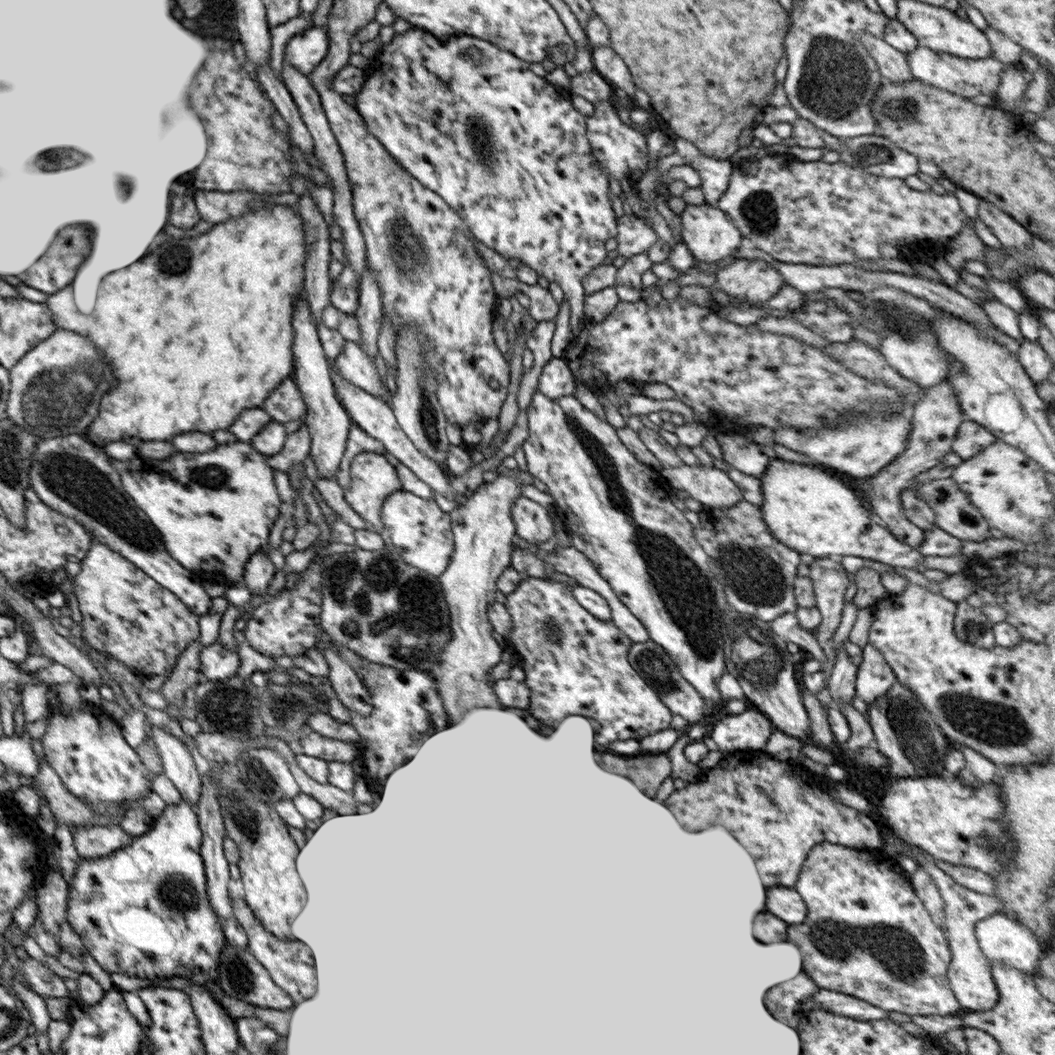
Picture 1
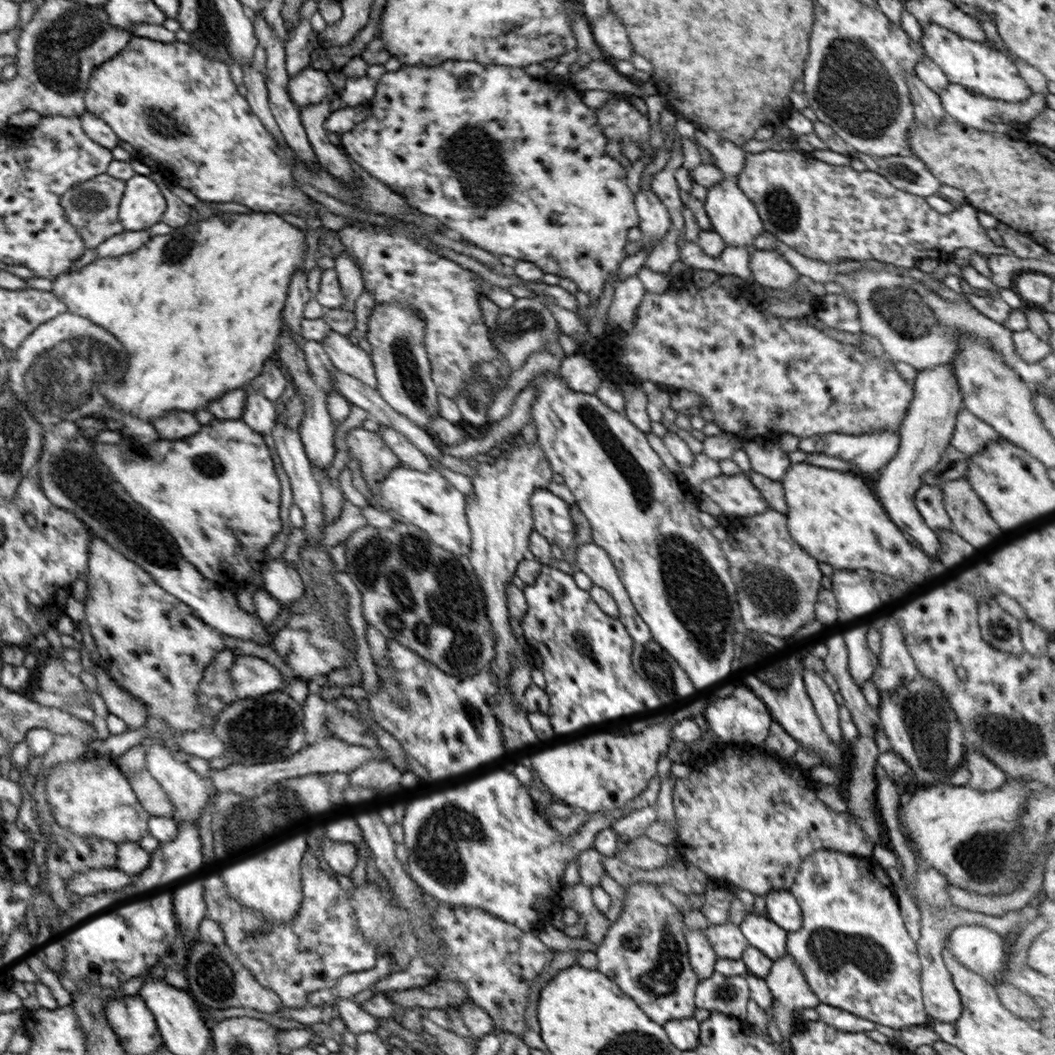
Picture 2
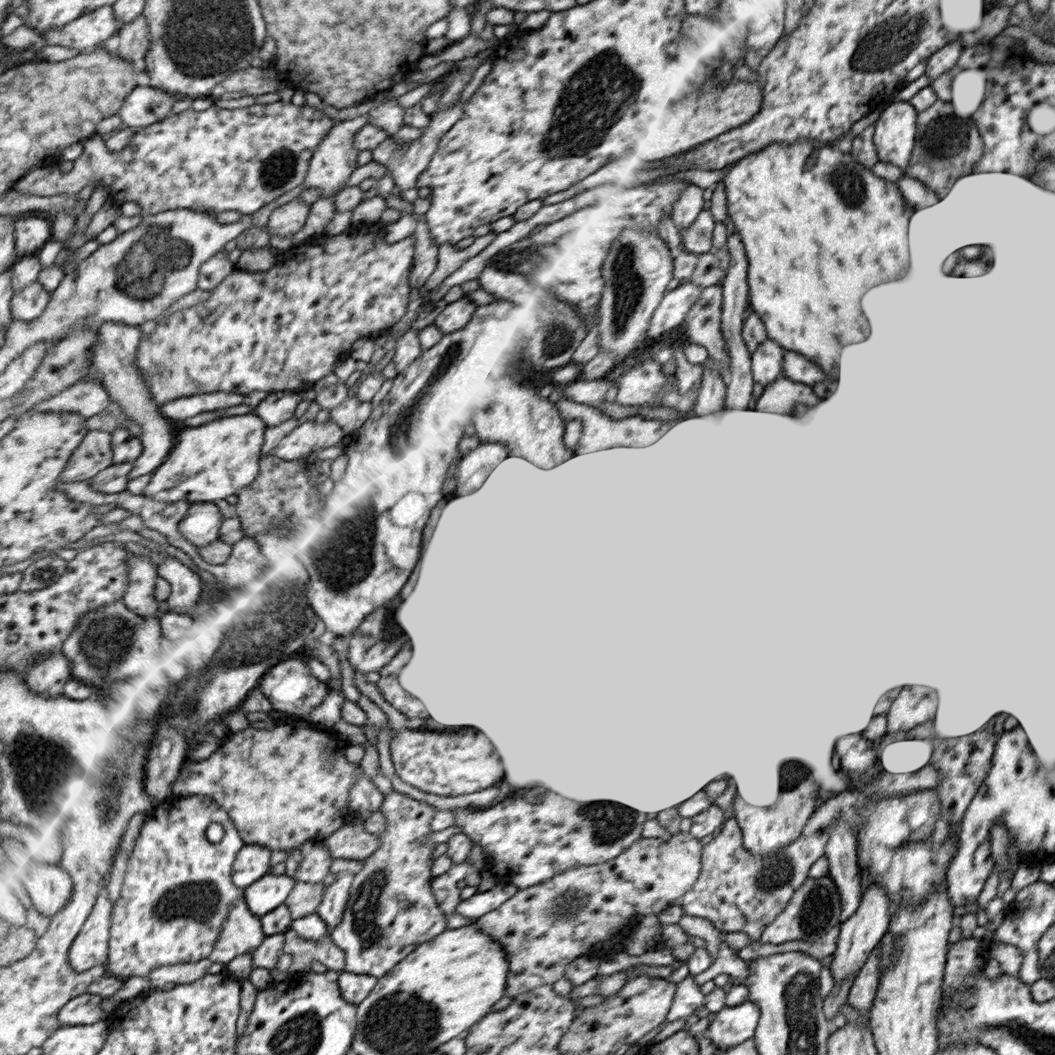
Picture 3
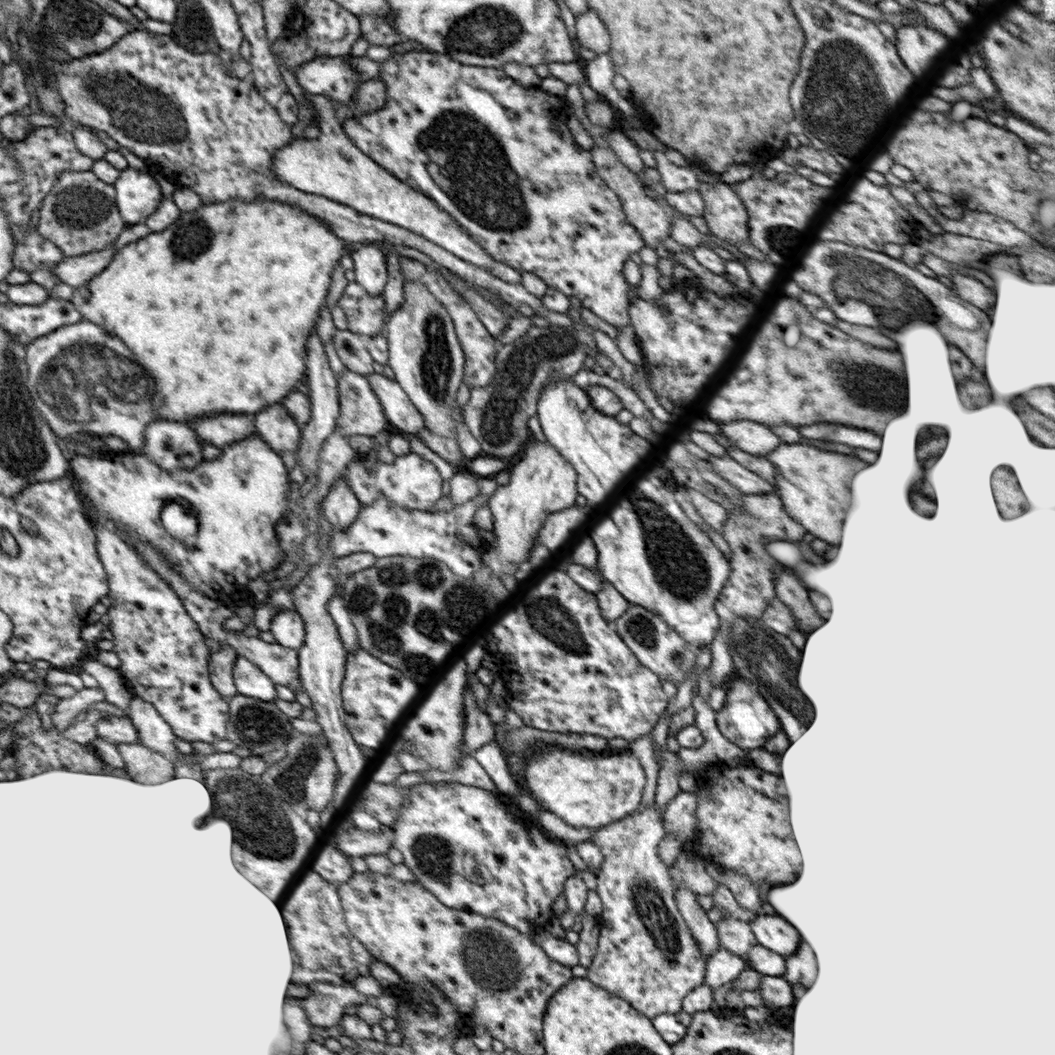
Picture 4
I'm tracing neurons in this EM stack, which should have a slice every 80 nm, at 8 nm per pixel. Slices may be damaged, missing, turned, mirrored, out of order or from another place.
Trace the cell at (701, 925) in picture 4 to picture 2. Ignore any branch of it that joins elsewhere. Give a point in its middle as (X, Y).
(702, 956)

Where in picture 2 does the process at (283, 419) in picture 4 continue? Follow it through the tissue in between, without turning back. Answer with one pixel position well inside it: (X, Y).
(261, 415)

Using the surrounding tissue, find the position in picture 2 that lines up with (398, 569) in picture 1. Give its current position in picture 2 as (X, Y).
(425, 555)

